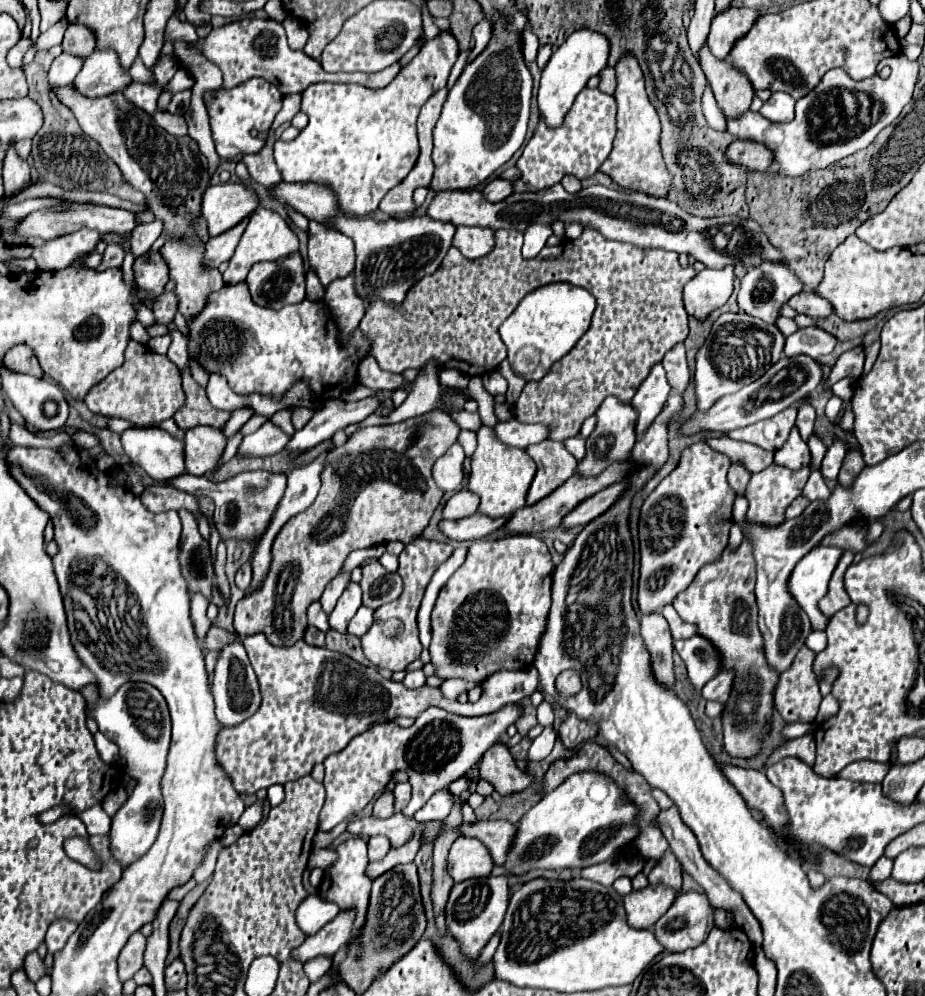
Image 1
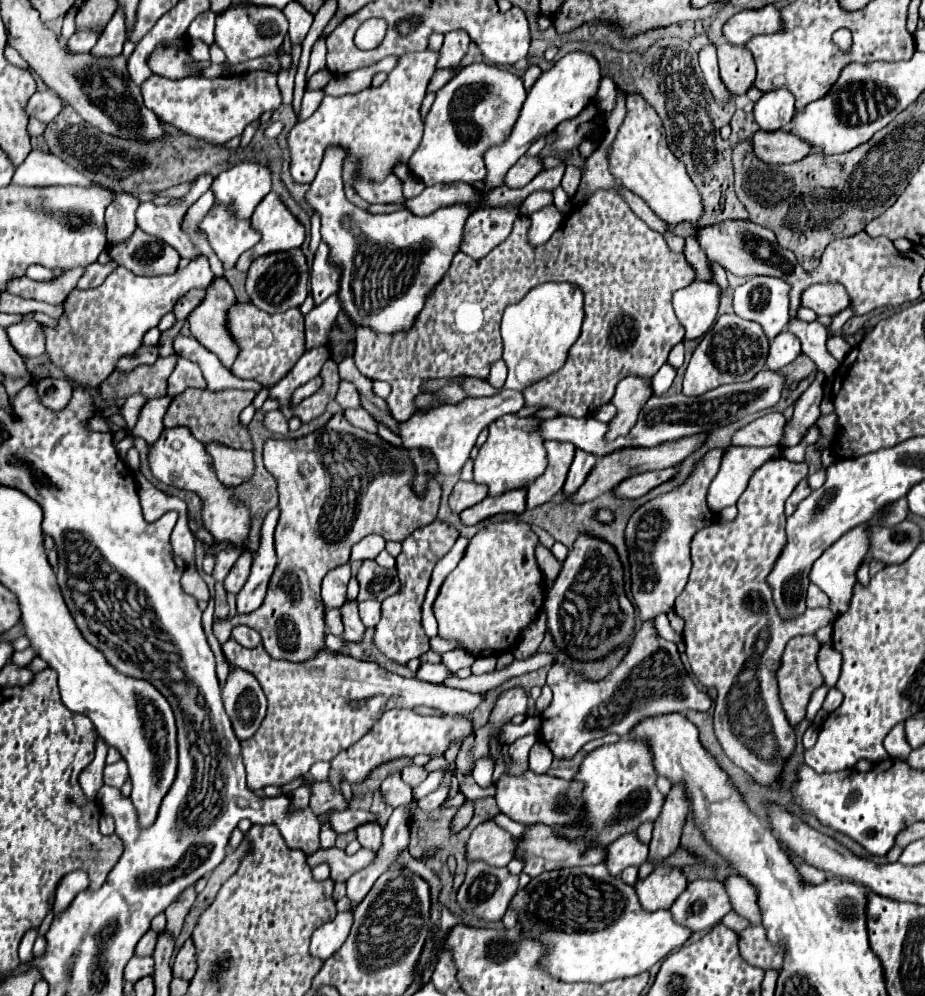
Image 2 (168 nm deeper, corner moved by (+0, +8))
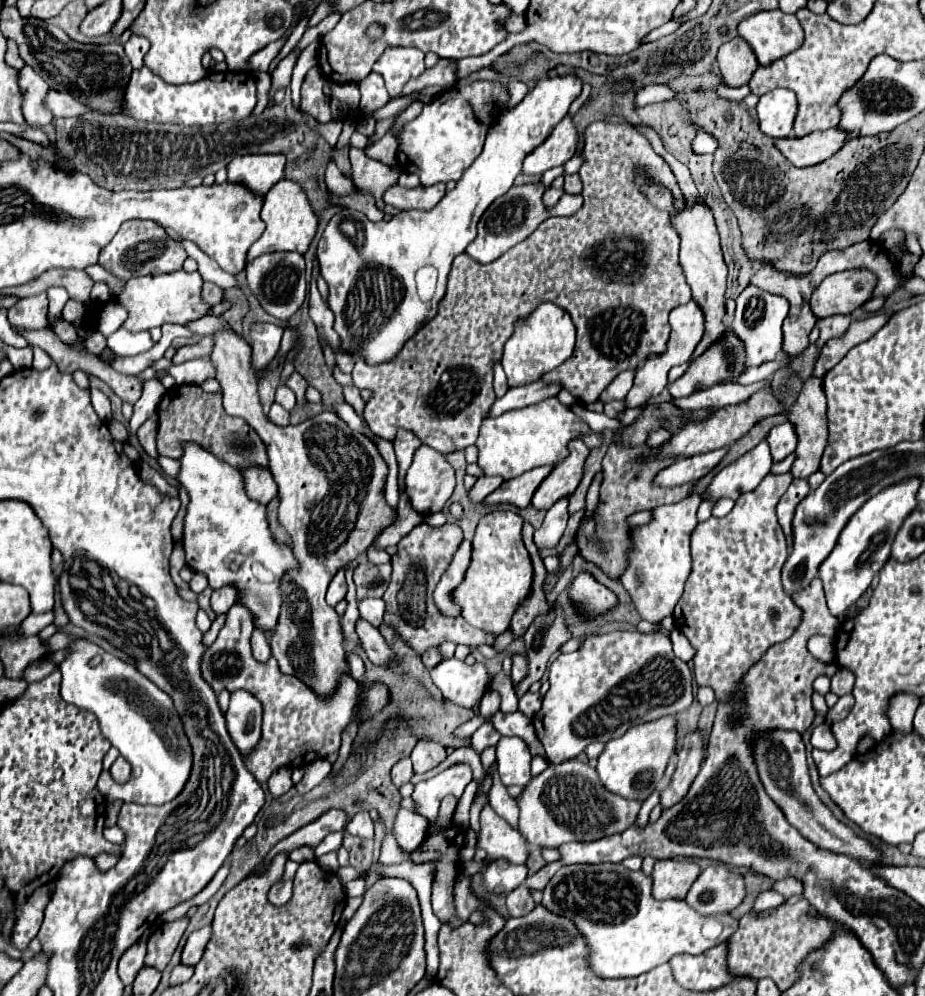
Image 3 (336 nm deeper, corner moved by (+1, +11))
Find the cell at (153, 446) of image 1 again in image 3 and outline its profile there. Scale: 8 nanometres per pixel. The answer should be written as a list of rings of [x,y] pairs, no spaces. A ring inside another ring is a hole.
[[[185,445],[177,481],[191,497],[183,519],[187,567],[205,573],[211,589],[233,585],[237,589],[235,601],[251,611],[257,629],[271,635],[281,609],[279,581],[297,567],[291,547],[273,539],[265,507],[245,493],[243,475],[199,445]]]

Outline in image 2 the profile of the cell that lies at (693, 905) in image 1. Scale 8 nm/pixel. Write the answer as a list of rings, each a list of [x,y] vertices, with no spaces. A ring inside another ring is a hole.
[[[694,880],[688,884],[688,888],[676,898],[676,902],[670,906],[670,912],[672,912],[672,918],[676,920],[676,924],[684,924],[690,928],[690,924],[686,922],[694,922],[694,932],[700,932],[700,930],[708,930],[712,928],[714,924],[718,924],[722,920],[722,916],[726,916],[728,912],[732,910],[730,906],[730,900],[724,892],[724,886],[718,882],[718,880]]]

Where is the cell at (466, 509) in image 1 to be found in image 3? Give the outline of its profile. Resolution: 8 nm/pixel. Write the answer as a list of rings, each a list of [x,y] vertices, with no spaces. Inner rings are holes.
[[[483,475],[483,477],[477,479],[475,487],[469,491],[469,499],[471,499],[471,501],[483,501],[483,499],[485,499],[489,493],[493,493],[501,483],[503,483],[503,477],[487,477],[487,475]]]

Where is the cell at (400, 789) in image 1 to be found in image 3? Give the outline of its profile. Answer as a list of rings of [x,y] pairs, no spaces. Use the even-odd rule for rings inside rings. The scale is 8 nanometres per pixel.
[[[421,739],[415,745],[413,753],[411,753],[411,761],[413,761],[415,773],[425,773],[425,771],[433,769],[445,757],[447,757],[445,747],[441,743],[437,743],[437,741],[431,741],[431,739]]]

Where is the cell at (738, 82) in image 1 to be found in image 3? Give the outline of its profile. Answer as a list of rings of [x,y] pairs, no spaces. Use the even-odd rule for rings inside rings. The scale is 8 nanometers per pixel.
[[[735,37],[733,41],[725,43],[719,49],[717,65],[723,73],[723,81],[727,87],[741,87],[741,85],[749,83],[751,75],[759,67],[759,61],[757,61],[751,45],[747,45],[747,41],[743,41],[743,37]]]

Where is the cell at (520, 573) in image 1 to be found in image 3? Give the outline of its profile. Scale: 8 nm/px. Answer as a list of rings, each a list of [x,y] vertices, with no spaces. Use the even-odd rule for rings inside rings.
[[[493,511],[481,517],[475,539],[473,557],[463,583],[455,589],[453,597],[463,609],[463,617],[473,627],[501,635],[511,625],[511,615],[517,605],[529,595],[533,581],[533,565],[521,541],[523,519],[513,511]]]

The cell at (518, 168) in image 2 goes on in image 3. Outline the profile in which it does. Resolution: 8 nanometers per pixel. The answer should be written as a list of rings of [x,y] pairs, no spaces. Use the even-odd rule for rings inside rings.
[[[573,115],[563,117],[553,133],[547,137],[543,145],[539,145],[533,153],[529,153],[523,161],[523,173],[527,175],[543,175],[547,169],[565,165],[579,147],[579,131],[573,121]]]

